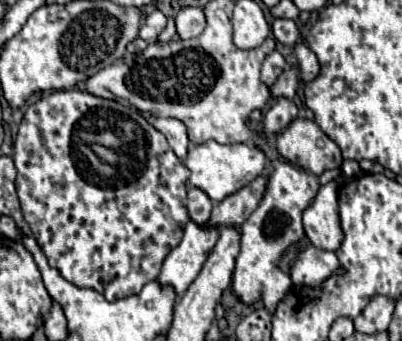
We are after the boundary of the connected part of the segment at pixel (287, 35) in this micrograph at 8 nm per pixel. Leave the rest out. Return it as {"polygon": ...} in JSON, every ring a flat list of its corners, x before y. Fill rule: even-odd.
{"polygon":[[274,20,272,32,274,32,274,38,286,46,294,46,300,40,300,32,294,20]]}

